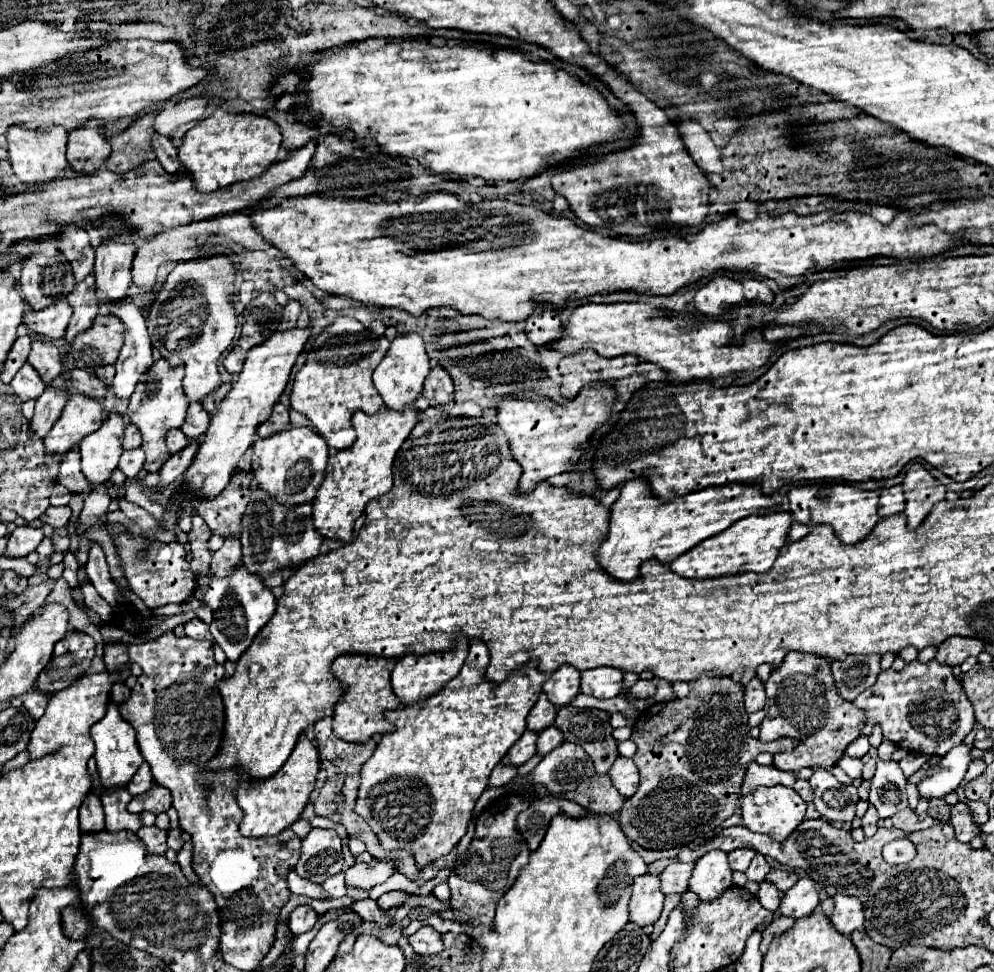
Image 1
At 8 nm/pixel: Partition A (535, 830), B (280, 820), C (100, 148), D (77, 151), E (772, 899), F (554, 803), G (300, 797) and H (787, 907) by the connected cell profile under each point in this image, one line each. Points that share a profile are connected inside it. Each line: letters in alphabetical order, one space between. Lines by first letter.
A F
B G
C D
E
H

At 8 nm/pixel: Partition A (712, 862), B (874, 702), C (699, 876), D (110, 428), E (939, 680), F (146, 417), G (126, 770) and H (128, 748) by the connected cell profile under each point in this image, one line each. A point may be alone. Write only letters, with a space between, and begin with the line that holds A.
A C
B E
D
F
G H

